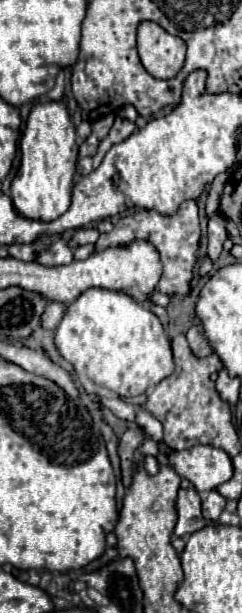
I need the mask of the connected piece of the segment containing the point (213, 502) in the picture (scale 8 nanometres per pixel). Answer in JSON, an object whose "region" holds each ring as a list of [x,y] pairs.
{"region":[[[212,490],[212,492],[208,492],[206,500],[202,502],[202,514],[204,514],[204,518],[208,518],[208,520],[218,520],[218,516],[220,516],[222,510],[224,510],[224,506],[226,506],[226,498],[224,498],[220,492]]]}

